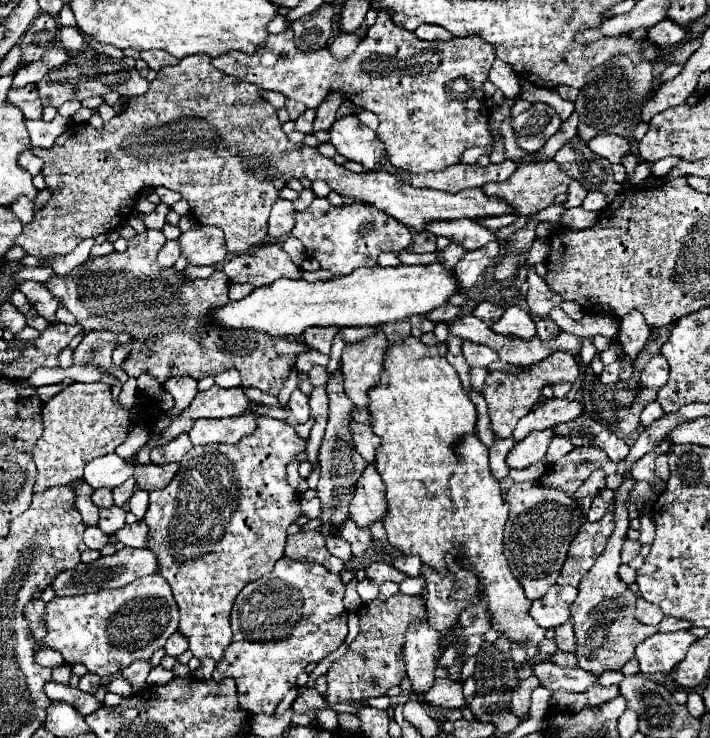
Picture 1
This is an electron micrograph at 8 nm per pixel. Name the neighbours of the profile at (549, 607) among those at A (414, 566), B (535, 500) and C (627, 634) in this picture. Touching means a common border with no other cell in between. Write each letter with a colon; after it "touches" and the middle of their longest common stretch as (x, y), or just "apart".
A: apart
B: touches (545, 593)
C: touches (572, 603)

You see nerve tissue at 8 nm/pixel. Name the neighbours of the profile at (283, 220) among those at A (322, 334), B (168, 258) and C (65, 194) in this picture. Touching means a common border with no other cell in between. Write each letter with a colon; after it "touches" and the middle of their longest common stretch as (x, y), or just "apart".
A: apart
B: apart
C: touches (268, 217)

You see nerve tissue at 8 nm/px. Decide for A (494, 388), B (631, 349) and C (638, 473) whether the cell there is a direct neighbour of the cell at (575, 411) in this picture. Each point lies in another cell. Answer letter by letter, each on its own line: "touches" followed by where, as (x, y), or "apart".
A: touches (518, 421)
B: apart
C: apart

